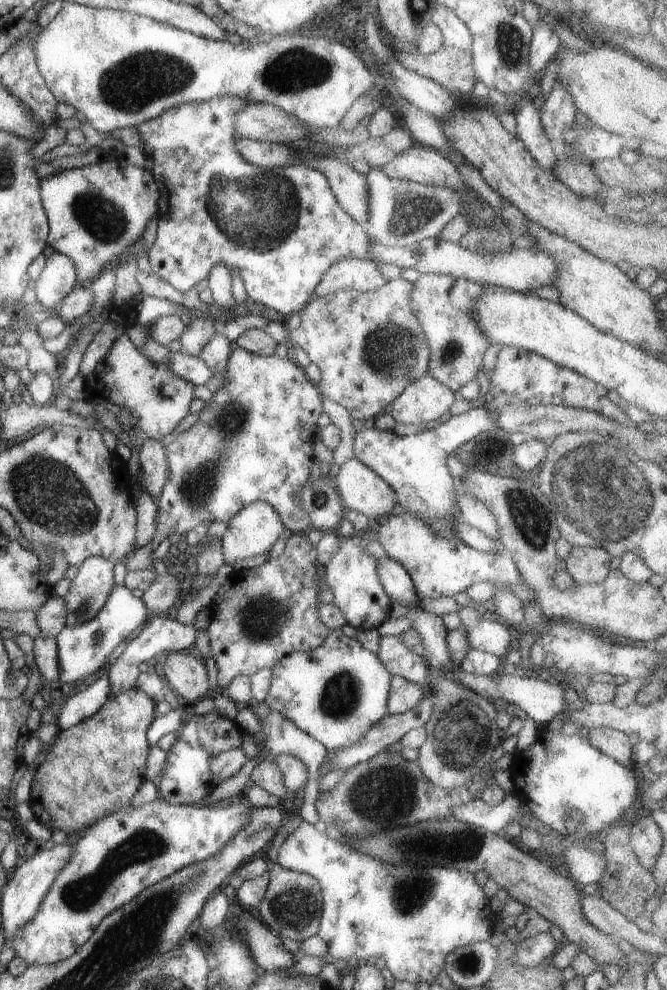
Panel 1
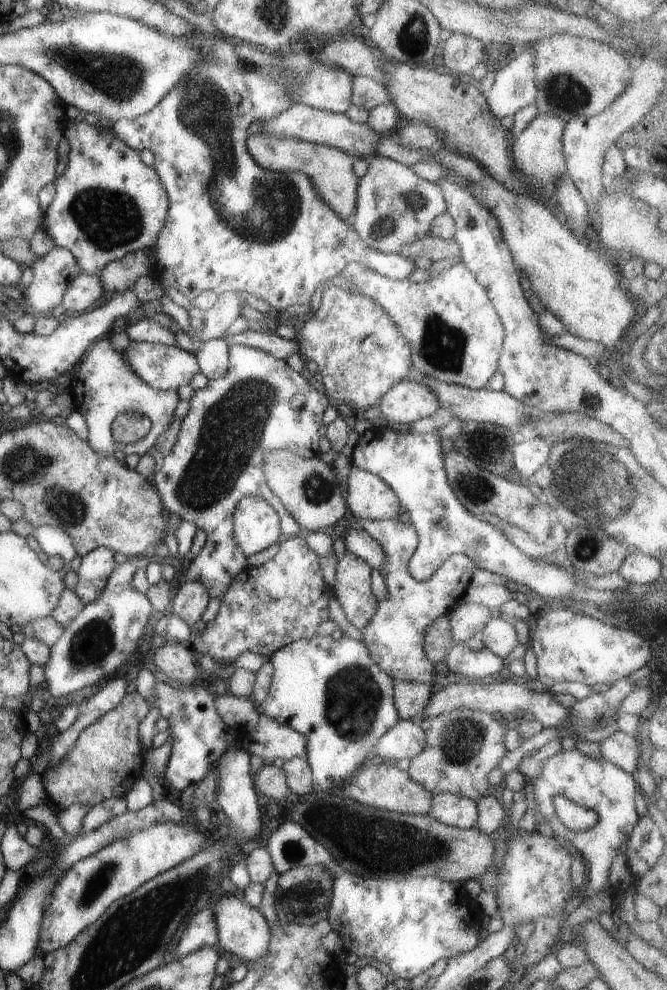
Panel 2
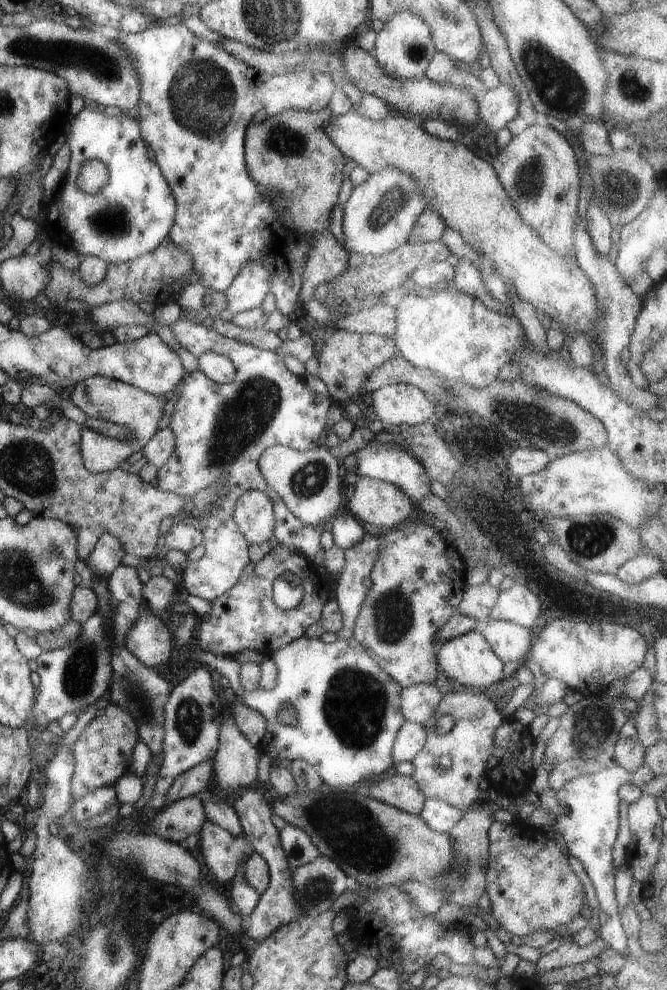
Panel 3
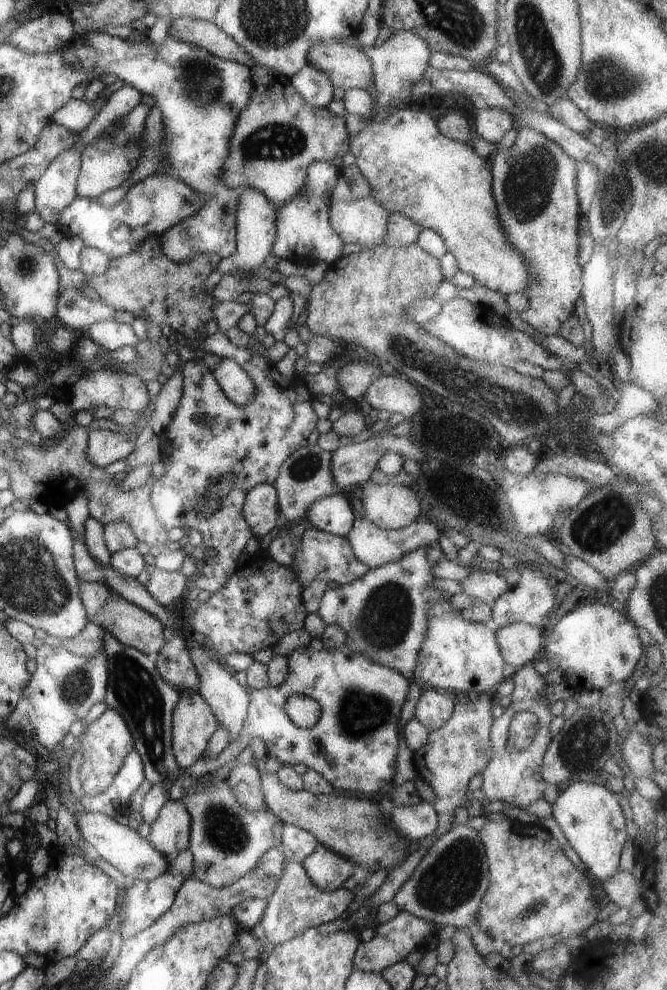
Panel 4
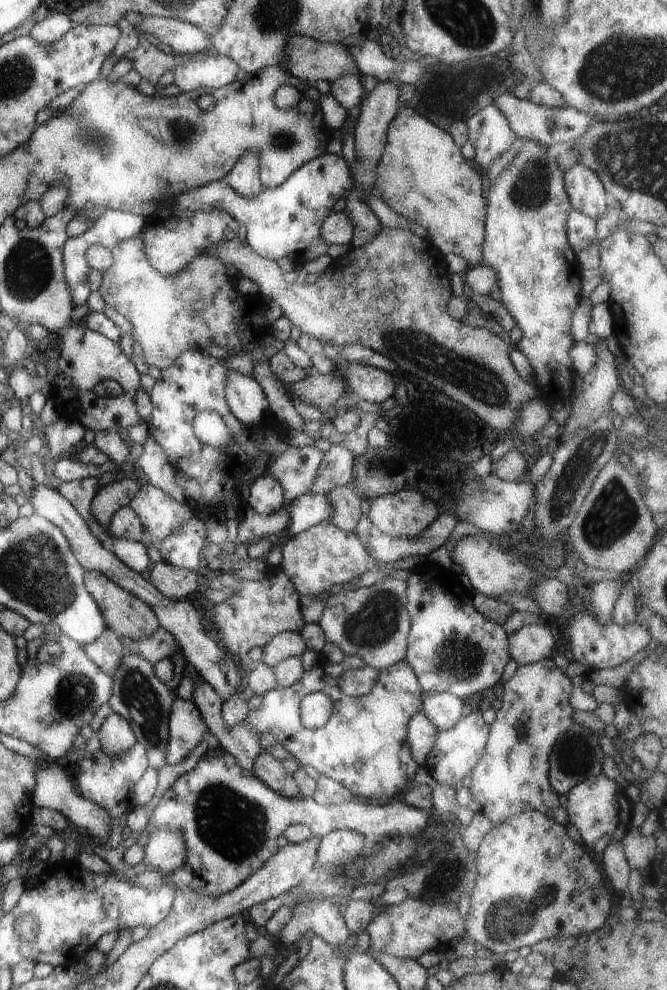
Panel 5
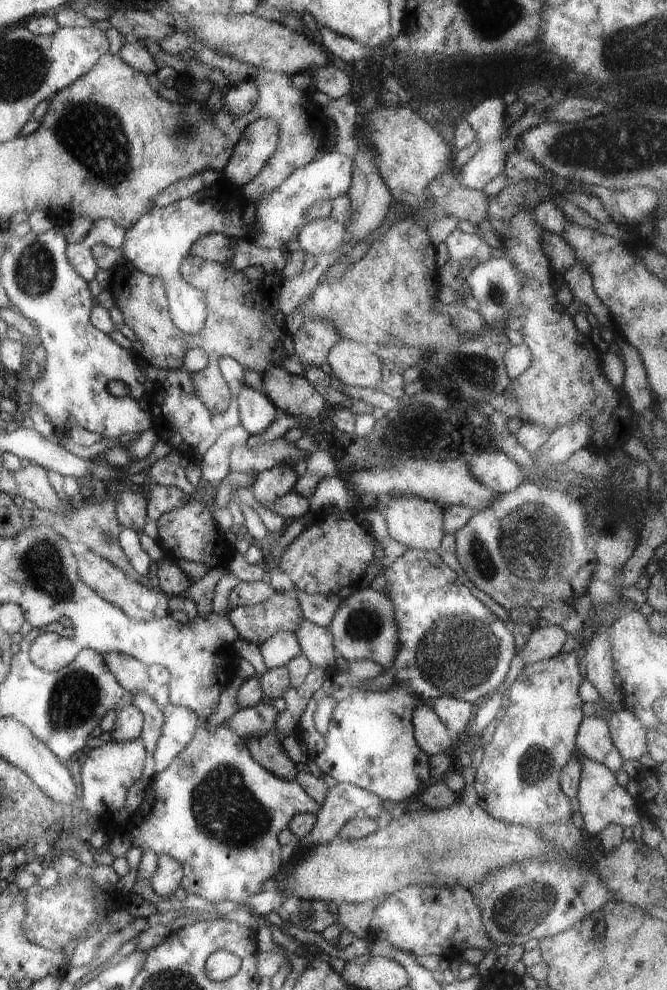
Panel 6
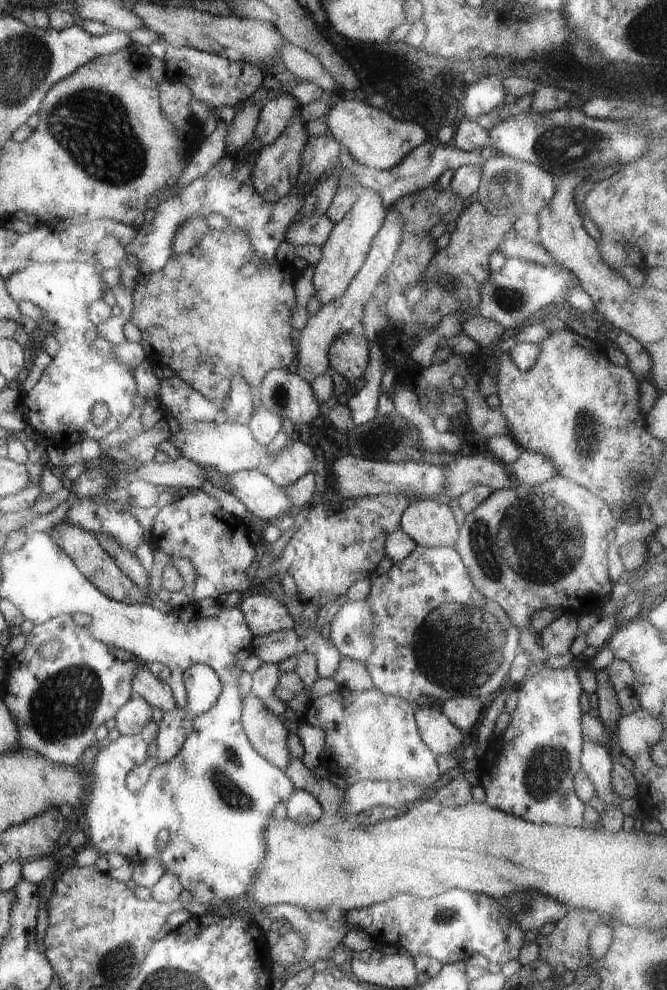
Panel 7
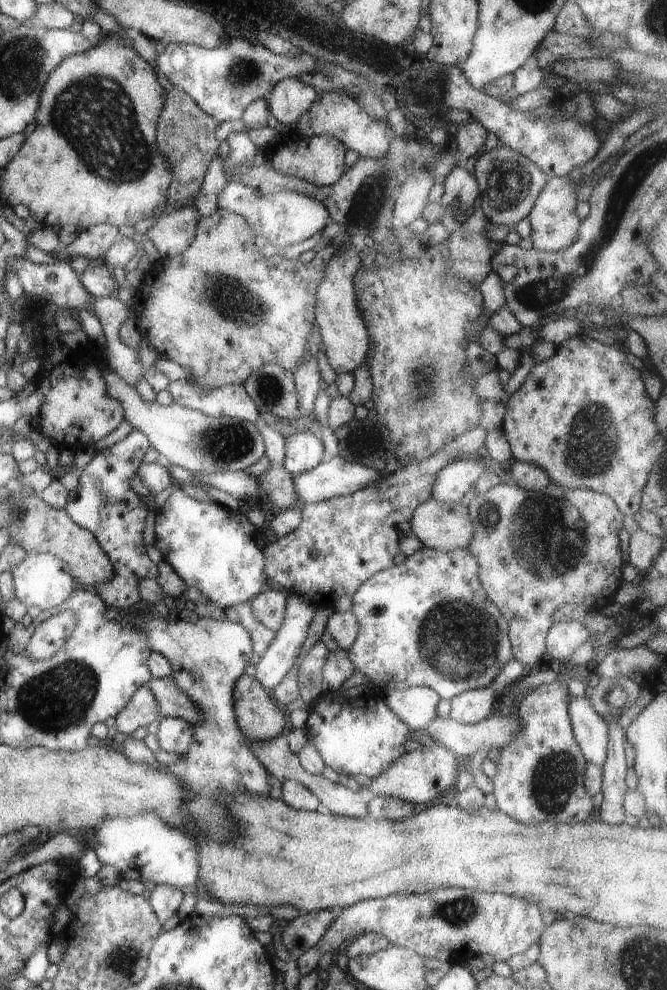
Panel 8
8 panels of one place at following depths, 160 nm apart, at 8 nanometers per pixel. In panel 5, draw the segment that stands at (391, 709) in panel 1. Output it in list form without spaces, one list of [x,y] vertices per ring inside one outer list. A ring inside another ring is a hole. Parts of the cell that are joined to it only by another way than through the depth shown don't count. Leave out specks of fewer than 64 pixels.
[[[445,690],[441,694],[437,694],[437,692],[421,692],[420,708],[421,712],[427,716],[427,720],[439,731],[451,728],[463,714],[463,702],[461,702],[461,699],[450,695]]]

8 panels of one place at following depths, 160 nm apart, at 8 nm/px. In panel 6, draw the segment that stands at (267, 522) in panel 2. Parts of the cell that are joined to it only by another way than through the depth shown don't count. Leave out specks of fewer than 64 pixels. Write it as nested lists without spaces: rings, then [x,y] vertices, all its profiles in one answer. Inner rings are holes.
[[[289,465],[273,466],[269,470],[257,473],[257,480],[251,486],[251,494],[259,500],[273,500],[283,496],[293,488],[297,480],[296,470]]]

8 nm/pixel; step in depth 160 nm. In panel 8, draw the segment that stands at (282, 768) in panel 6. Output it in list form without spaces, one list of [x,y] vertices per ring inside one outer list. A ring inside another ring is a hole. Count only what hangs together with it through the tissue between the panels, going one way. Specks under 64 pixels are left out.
[[[241,673],[235,679],[232,694],[235,724],[249,741],[270,741],[285,730],[275,699],[254,678]]]

